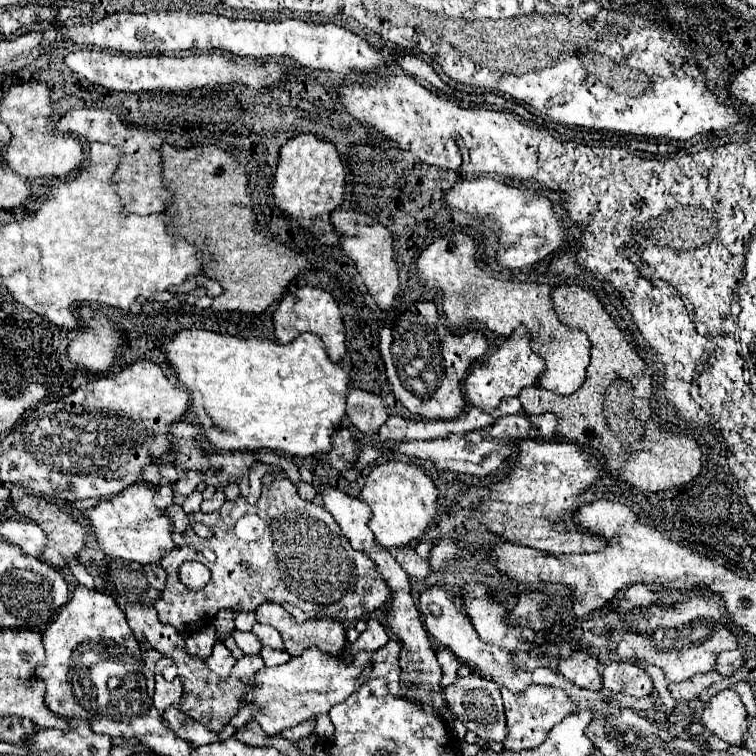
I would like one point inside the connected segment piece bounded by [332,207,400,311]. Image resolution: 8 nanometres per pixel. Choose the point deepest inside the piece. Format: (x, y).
(370, 245)

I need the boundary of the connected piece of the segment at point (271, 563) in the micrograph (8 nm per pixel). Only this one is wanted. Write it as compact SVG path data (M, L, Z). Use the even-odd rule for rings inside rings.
M272 473L274 481L270 485L262 487L260 499L256 505L250 505L246 497L238 497L236 501L226 501L218 511L214 513L192 513L188 515L190 523L204 523L214 529L212 539L200 539L192 527L186 529L186 547L172 549L166 557L162 557L160 565L164 567L168 579L166 589L160 599L156 599L154 607L158 611L158 617L162 623L172 625L182 635L194 633L196 629L208 625L218 611L222 609L242 609L242 611L256 611L256 607L264 601L274 601L282 605L298 623L310 619L310 617L332 617L332 619L346 619L356 621L360 617L366 617L380 605L388 603L392 599L390 589L384 585L380 573L376 571L374 563L364 555L354 551L348 545L348 539L342 535L336 519L320 505L314 505L312 501L300 499L296 493L296 487L290 479L278 477L278 473ZM186 559L196 559L210 567L210 583L202 589L188 589L180 577L178 569Z

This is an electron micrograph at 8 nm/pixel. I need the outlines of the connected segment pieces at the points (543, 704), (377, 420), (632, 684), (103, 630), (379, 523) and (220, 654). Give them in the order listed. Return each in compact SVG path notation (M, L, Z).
M530 685L520 693L512 693L506 687L502 687L500 691L502 691L502 699L504 699L506 725L508 725L508 735L502 741L506 751L534 749L536 745L540 745L546 739L550 727L554 727L566 715L574 713L574 703L562 689L552 689L548 685Z
M350 389L346 397L346 417L354 429L362 433L378 433L382 423L388 419L388 413L378 395Z
M608 663L602 669L602 685L612 693L624 693L632 697L646 697L652 693L652 679L636 663Z
M78 585L72 599L60 609L54 623L42 633L42 645L46 651L46 661L38 665L36 677L40 677L46 685L44 703L48 709L64 719L82 717L84 721L92 723L98 703L94 699L96 691L90 691L84 685L88 679L90 669L84 665L86 653L98 653L104 649L100 645L138 645L132 629L126 623L124 611L116 605L116 601L102 591L90 591L84 585Z
M388 461L370 471L360 491L360 499L372 509L370 529L376 543L384 549L392 549L404 547L406 543L418 539L424 529L432 525L436 515L438 489L422 467L414 467L412 463Z
M216 643L212 655L206 659L208 669L210 669L212 673L216 673L218 677L222 677L222 679L226 679L226 677L230 675L234 663L236 663L236 659L232 657L232 653L226 649L224 643Z

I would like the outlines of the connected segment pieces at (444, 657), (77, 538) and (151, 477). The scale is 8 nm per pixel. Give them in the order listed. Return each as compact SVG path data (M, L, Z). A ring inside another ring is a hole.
M448 647L438 649L438 661L440 661L440 667L444 671L444 675L442 675L442 687L448 687L450 683L456 681L456 677L458 677L456 671L458 671L462 661L454 653L450 653Z
M12 487L10 489L10 501L12 501L12 509L8 509L8 513L2 513L2 515L12 517L12 515L18 513L18 515L34 519L44 529L44 533L48 537L48 545L44 545L44 561L48 561L50 565L62 569L62 567L68 565L68 559L72 559L72 557L76 557L80 553L80 549L86 543L86 535L88 535L86 523L78 523L76 519L72 519L70 515L66 515L64 511L60 511L56 505L48 503L40 495L30 493L24 487Z
M151 463L150 465L146 466L141 473L142 480L152 484L153 486L158 485L161 481L161 474L160 474L160 465L155 463Z

